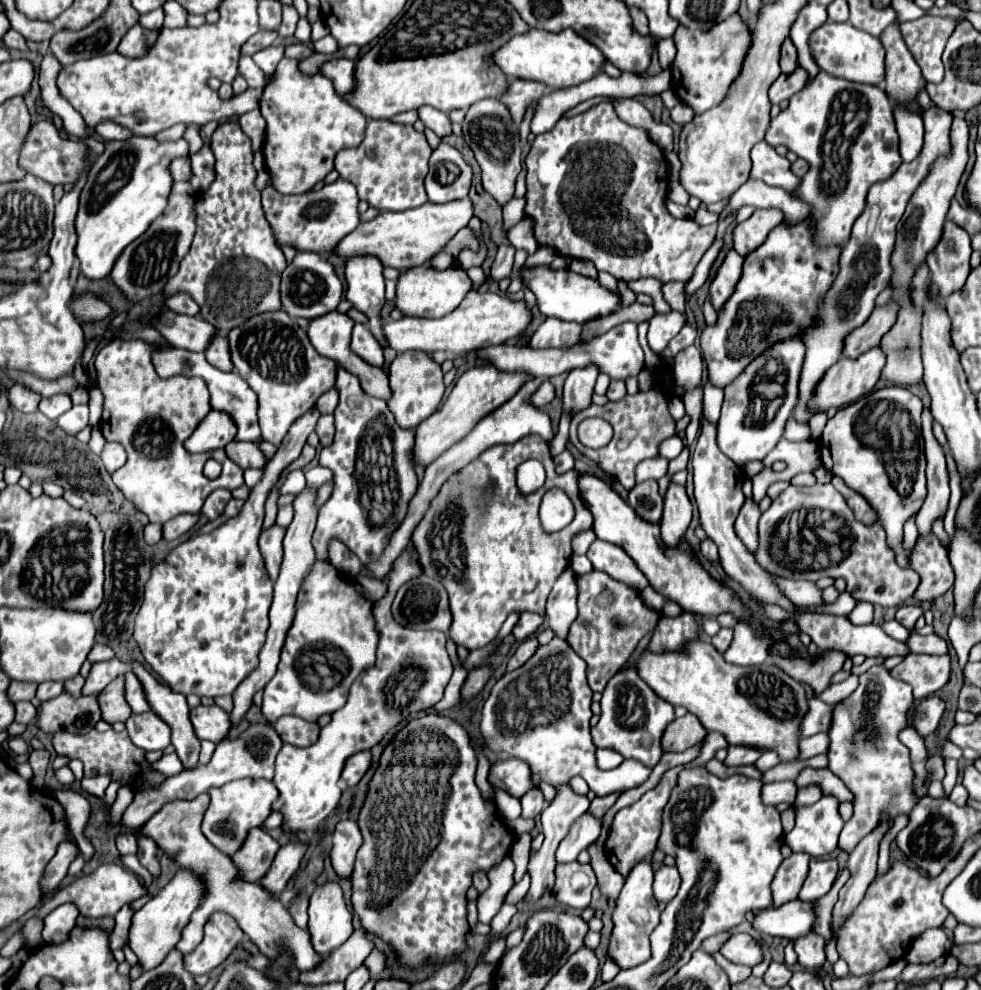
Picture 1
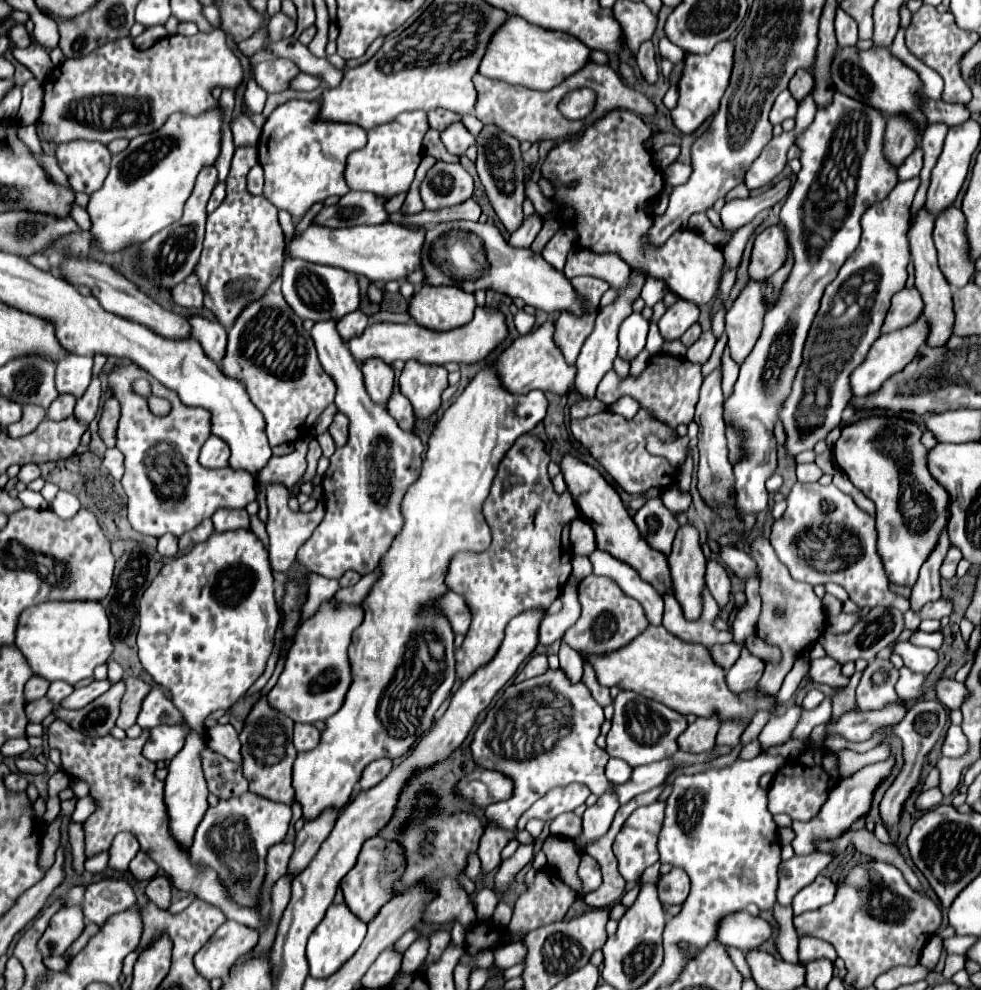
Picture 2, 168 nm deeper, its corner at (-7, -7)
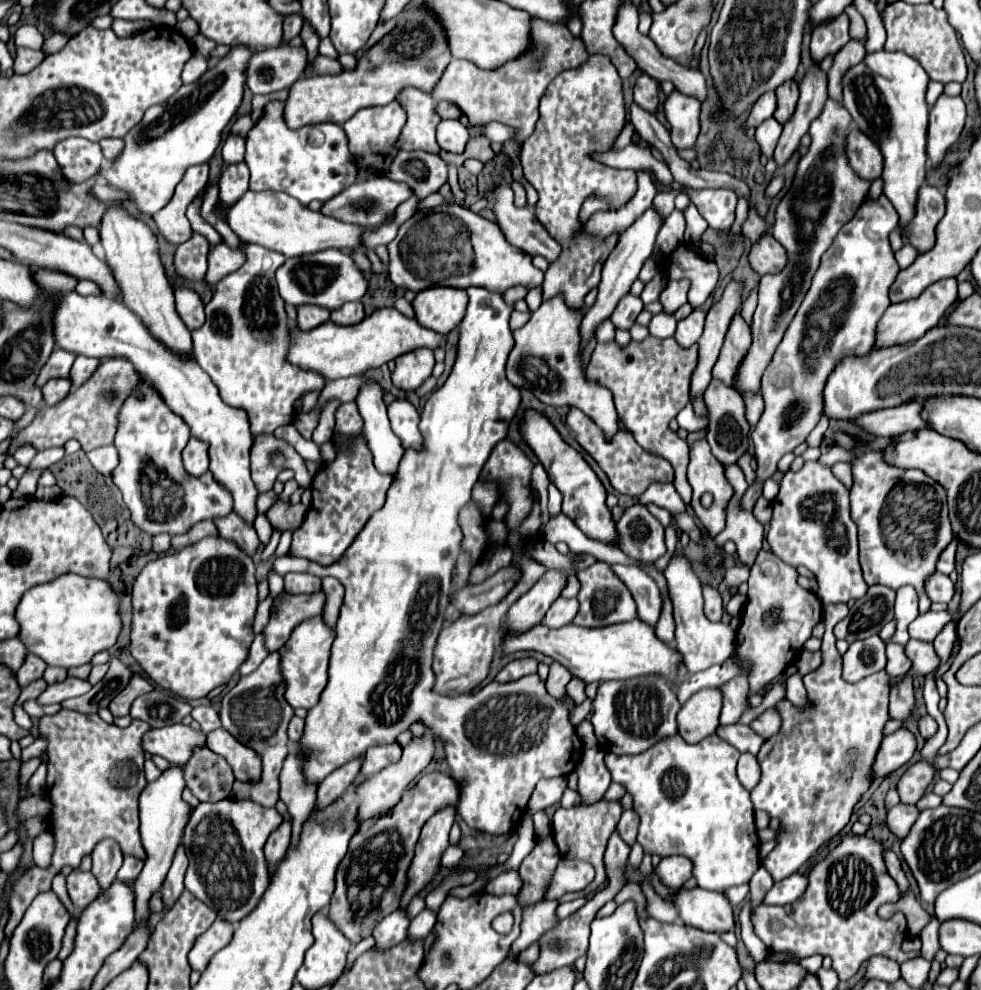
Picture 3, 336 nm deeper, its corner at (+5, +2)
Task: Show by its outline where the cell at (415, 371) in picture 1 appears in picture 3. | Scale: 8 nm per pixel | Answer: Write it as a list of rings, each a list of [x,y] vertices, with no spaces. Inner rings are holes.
[[[415,349],[395,359],[395,371],[391,373],[391,381],[401,391],[417,391],[429,377],[435,365],[431,349]]]

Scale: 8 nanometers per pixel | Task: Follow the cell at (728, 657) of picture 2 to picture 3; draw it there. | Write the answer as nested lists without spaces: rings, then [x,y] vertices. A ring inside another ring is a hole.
[[[677,551],[665,571],[663,571],[669,587],[669,597],[673,603],[673,617],[675,617],[675,647],[683,655],[685,667],[689,673],[697,673],[709,669],[711,665],[725,663],[735,651],[735,631],[729,623],[713,623],[703,613],[703,595],[701,595],[701,581],[693,573],[691,561],[683,551]]]

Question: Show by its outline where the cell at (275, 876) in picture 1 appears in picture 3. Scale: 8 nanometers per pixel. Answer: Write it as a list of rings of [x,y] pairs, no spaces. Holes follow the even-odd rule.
[[[361,757],[345,763],[343,767],[335,769],[329,777],[325,777],[325,781],[321,781],[317,787],[315,809],[325,809],[333,801],[337,801],[343,795],[343,791],[353,783],[353,779],[359,775],[359,767],[361,767]]]

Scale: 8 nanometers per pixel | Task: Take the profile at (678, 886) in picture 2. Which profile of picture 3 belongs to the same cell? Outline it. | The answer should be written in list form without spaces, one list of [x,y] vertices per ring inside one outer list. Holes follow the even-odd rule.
[[[681,855],[665,857],[655,867],[655,873],[657,873],[659,881],[663,881],[665,887],[679,889],[691,877],[691,861],[687,857],[681,857]]]

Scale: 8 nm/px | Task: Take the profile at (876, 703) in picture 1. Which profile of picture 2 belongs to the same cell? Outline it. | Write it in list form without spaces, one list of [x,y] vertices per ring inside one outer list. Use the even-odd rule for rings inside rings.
[[[875,658],[863,670],[857,686],[857,706],[863,710],[879,710],[885,702],[899,702],[901,698],[895,692],[899,672],[891,660]]]

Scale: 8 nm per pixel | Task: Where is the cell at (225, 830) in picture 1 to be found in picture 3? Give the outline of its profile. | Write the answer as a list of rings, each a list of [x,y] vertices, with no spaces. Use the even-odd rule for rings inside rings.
[[[223,799],[217,803],[199,803],[191,811],[183,835],[183,845],[189,857],[185,889],[209,905],[217,917],[237,925],[257,907],[269,885],[269,867],[263,857],[263,845],[281,821],[283,817],[275,807],[265,809],[255,801]]]

